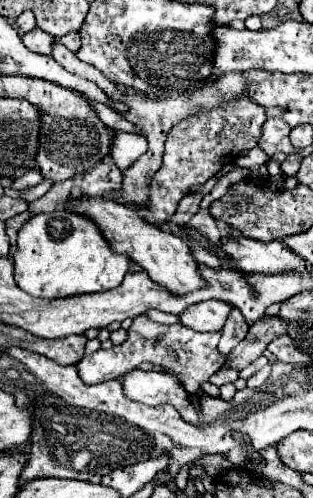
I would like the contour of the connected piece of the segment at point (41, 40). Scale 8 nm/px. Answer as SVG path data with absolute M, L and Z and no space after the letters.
M38 26L34 30L30 30L30 32L26 32L24 38L22 38L22 42L26 44L26 48L36 50L40 54L50 54L52 52L52 46L54 46L54 40L56 38L52 34L40 30Z

